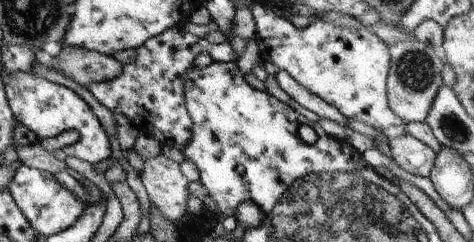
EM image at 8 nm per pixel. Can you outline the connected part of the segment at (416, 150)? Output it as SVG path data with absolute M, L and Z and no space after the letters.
M411 134L388 139L388 153L403 171L411 175L428 177L434 164L434 151Z

